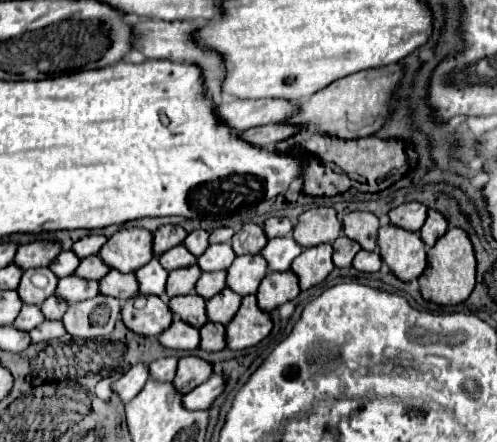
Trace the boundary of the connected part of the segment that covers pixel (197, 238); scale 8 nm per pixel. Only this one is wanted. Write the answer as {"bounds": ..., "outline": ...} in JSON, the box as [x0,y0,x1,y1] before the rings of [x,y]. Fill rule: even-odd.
{"bounds":[184,230,208,256],"outline":[[[194,230],[186,236],[184,240],[184,246],[194,254],[194,256],[200,256],[204,254],[204,250],[208,248],[208,232],[206,230]]]}

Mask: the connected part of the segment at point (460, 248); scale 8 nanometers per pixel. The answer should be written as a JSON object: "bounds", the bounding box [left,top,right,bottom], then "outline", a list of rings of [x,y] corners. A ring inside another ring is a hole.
{"bounds":[420,226,476,304],"outline":[[[454,226],[428,250],[428,268],[420,276],[420,292],[426,300],[436,304],[460,304],[474,290],[476,254],[466,230]]]}

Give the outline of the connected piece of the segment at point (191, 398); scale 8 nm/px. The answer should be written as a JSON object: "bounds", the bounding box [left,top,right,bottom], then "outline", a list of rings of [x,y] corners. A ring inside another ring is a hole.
{"bounds":[184,374,226,410],"outline":[[[212,374],[206,382],[202,382],[198,388],[194,388],[184,396],[184,406],[188,406],[190,410],[204,410],[224,392],[224,388],[226,388],[226,376]]]}

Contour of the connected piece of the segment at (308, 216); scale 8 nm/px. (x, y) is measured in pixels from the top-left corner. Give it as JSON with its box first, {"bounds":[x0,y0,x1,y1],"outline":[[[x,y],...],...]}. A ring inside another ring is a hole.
{"bounds":[294,208,342,248],"outline":[[[312,208],[298,218],[294,226],[294,240],[304,248],[324,242],[334,242],[342,232],[342,222],[334,208]]]}

